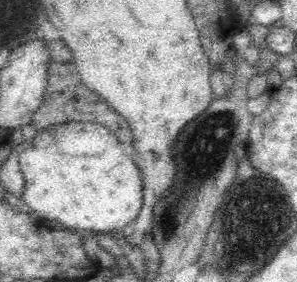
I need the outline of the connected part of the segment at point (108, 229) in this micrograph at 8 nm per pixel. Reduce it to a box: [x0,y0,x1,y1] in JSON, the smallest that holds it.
[19,122,142,235]

